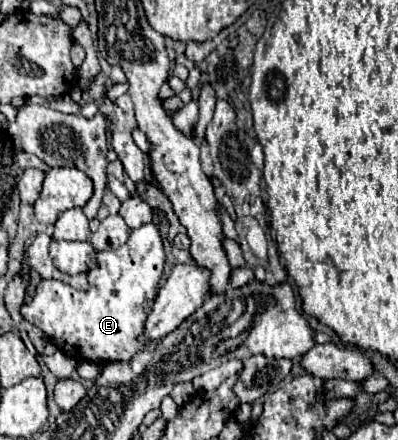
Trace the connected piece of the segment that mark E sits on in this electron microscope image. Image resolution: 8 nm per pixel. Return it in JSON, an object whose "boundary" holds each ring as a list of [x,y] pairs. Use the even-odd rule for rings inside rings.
{"boundary":[[[142,224],[130,232],[124,246],[114,252],[98,252],[98,266],[88,272],[90,290],[74,290],[58,280],[42,280],[34,298],[22,304],[20,314],[38,326],[50,342],[62,352],[84,362],[128,362],[138,352],[154,350],[158,342],[148,346],[138,342],[138,334],[144,328],[144,320],[152,308],[162,270],[164,270],[164,246],[158,228]]]}

